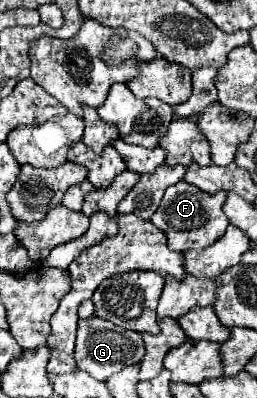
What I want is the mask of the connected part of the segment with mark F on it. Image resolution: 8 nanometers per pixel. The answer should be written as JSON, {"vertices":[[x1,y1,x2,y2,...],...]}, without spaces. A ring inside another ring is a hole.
{"vertices":[[179,182,165,190,163,200,161,200,157,212,153,214,151,222,159,230,165,232,165,236,169,240,169,248,175,252,183,252,183,250,191,250,191,248,195,248,195,250,205,248,211,242,215,242,217,238,221,238,229,226,227,216,221,208,223,200,225,200,225,192,207,194,207,192,201,192,197,186]]}

